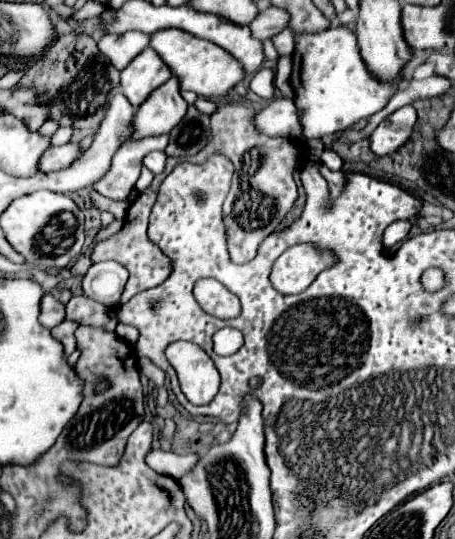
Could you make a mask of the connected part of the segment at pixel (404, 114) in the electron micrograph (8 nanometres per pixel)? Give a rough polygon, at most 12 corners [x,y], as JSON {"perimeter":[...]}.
{"perimeter":[[403,106],[369,136],[373,154],[385,156],[409,140],[417,112]]}

